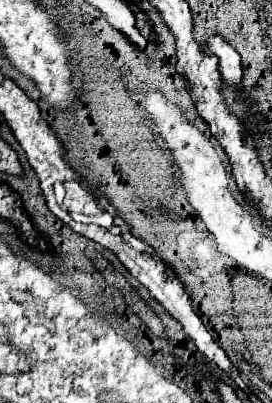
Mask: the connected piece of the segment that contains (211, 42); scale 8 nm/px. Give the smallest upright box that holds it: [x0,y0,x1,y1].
[203,36,241,86]

